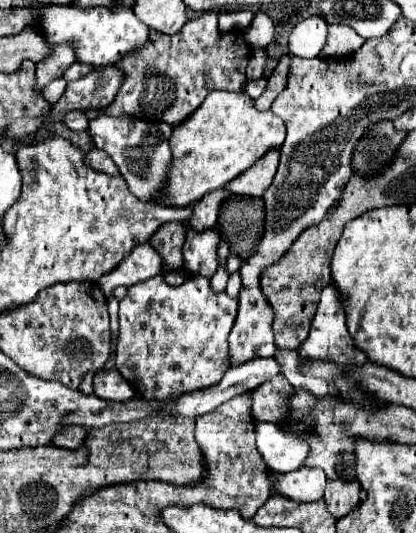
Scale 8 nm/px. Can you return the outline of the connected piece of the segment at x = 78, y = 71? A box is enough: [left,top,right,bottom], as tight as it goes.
[64,63,92,81]

